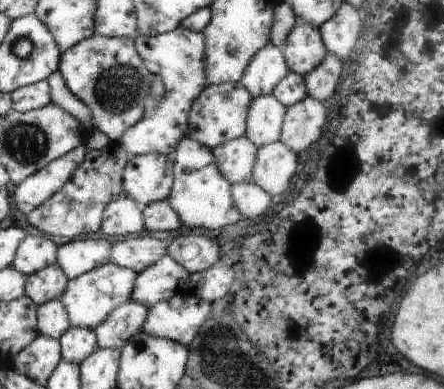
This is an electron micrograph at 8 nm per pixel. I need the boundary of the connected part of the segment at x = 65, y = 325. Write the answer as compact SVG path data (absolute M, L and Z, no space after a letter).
M63 299L51 300L42 305L40 307L39 319L41 334L55 339L61 340L73 326Z

